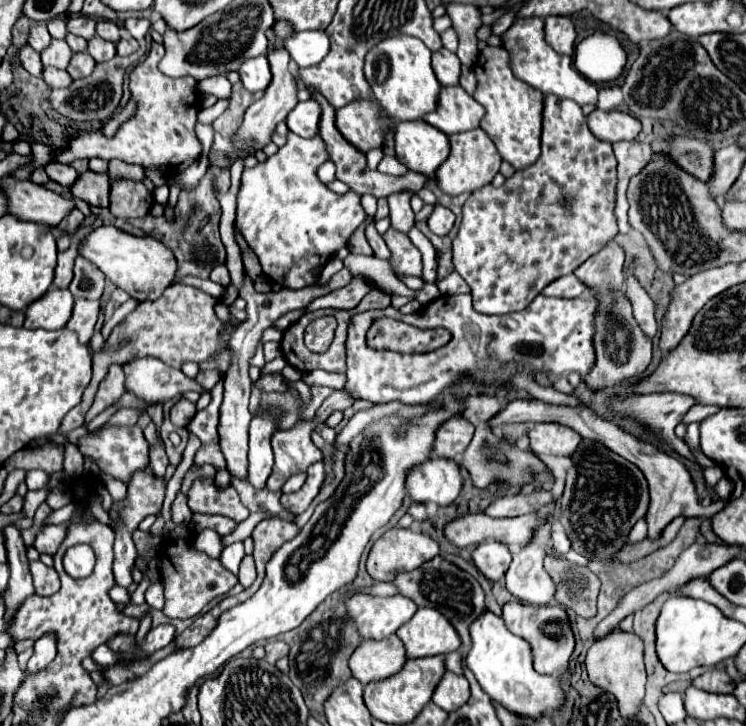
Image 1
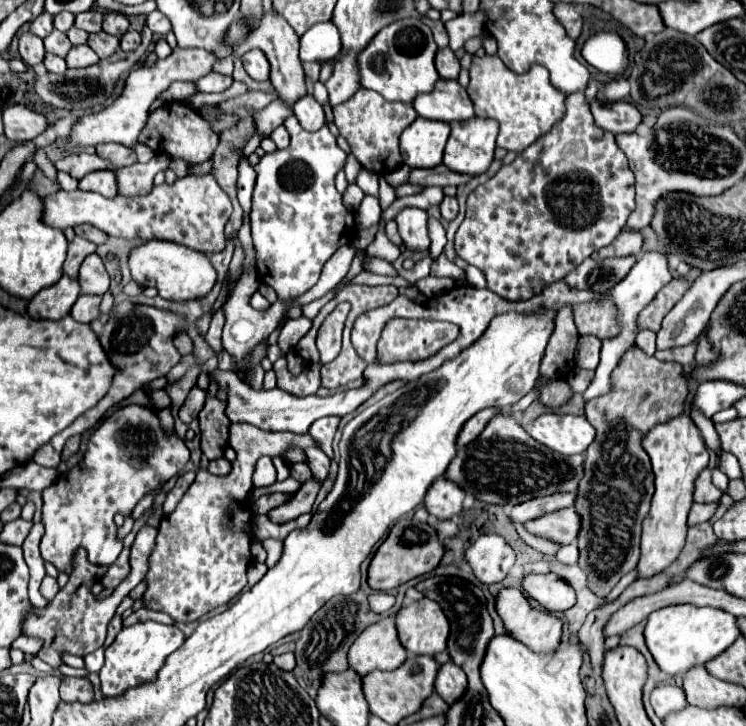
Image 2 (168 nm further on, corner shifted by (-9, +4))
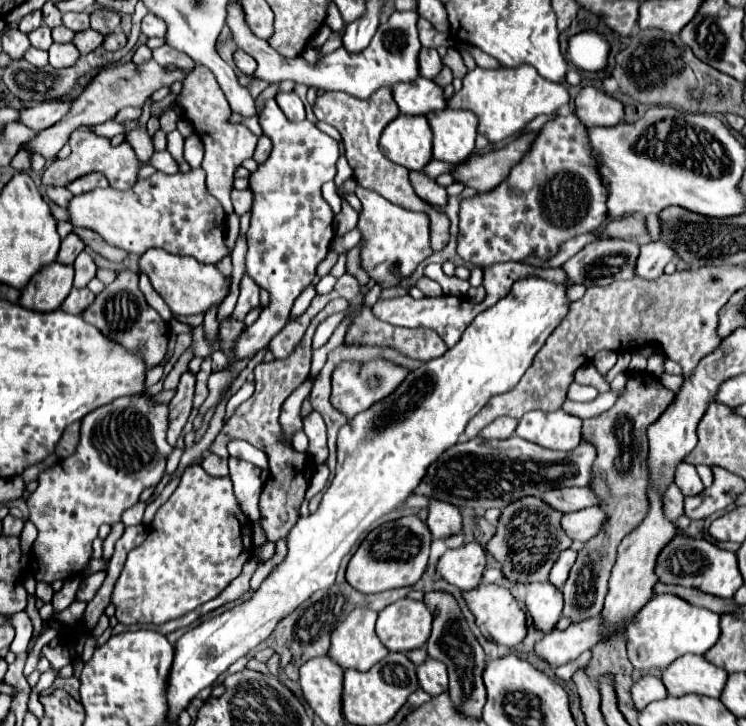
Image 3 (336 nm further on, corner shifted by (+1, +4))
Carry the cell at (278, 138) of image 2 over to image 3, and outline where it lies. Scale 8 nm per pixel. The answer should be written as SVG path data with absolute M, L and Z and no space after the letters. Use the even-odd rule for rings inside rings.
M261 135L261 137L259 137L259 143L257 143L257 149L255 149L253 159L255 159L257 163L265 163L265 161L267 161L267 157L269 157L269 153L271 153L271 139L269 139L267 135Z

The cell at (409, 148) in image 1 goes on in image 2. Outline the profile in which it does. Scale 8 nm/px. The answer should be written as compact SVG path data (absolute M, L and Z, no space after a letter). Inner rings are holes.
M417 117L399 137L403 163L413 169L429 169L441 163L449 125Z

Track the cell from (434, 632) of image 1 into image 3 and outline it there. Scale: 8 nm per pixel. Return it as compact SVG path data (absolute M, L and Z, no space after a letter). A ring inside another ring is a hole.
M399 599L379 613L377 635L389 651L407 653L425 647L431 623L433 615L423 601Z

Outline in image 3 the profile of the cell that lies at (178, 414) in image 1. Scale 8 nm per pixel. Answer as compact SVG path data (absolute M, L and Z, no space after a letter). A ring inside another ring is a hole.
M185 371L181 375L179 387L175 391L175 397L169 403L169 431L167 431L167 441L171 445L175 445L181 429L185 427L189 413L191 413L191 405L193 405L193 391L195 391L195 375Z

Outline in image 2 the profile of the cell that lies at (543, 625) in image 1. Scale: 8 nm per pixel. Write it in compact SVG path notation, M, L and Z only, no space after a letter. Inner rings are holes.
M501 589L495 597L495 609L503 621L505 631L517 641L521 641L523 645L527 645L531 651L537 651L537 653L557 651L561 641L561 625L563 625L561 619L545 609L531 607L531 603L525 599L525 595L519 589Z

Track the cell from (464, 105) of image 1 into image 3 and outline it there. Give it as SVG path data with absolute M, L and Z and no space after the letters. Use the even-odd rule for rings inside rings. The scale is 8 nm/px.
M417 77L413 83L395 85L393 97L403 115L427 115L447 109L443 87L425 77Z

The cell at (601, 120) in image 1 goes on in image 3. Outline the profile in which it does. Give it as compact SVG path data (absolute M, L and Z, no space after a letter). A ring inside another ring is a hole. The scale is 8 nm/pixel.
M583 87L575 99L575 115L585 127L605 125L613 127L625 117L621 101L597 91L595 87Z

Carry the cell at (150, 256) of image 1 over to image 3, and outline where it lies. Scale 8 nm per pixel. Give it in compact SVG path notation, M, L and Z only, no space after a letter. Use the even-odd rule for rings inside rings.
M149 249L145 255L139 257L139 271L145 273L153 285L153 289L163 297L163 301L169 305L173 315L195 315L205 313L211 305L217 305L225 299L229 293L231 279L221 275L215 265L199 263L193 257L185 255L169 255L161 249Z

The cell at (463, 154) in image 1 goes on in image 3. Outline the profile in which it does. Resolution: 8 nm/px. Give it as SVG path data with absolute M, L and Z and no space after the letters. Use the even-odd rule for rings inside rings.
M451 109L427 115L433 129L433 159L445 163L465 163L475 149L477 117L471 111Z

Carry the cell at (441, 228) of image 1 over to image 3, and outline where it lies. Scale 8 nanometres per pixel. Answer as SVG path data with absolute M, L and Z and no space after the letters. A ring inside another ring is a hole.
M409 171L409 179L413 183L415 193L429 205L445 207L447 205L447 193L445 187L439 187L433 179L425 177L421 171Z

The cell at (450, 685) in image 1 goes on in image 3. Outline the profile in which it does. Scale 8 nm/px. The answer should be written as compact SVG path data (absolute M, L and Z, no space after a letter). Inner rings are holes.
M429 657L425 663L417 667L417 677L419 687L431 697L437 697L447 691L447 667L441 661Z

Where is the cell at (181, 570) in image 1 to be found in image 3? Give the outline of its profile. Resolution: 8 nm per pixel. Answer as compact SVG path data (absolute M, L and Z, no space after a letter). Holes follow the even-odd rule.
M201 465L188 466L181 477L177 491L157 511L151 523L151 535L147 535L147 539L127 555L125 567L111 595L111 601L117 607L115 611L117 621L125 625L167 623L215 599L241 573L245 561L249 561L249 555L253 551L253 537L251 537L251 523L247 521L249 517L241 511L235 499L229 475L211 477Z

